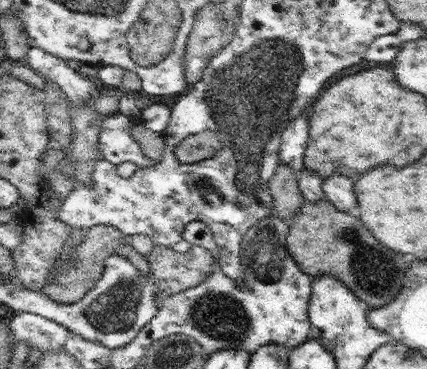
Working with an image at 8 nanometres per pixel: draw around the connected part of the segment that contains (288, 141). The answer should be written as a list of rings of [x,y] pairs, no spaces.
[[[301,115],[301,119],[295,119],[281,134],[280,161],[292,167],[295,172],[304,167],[304,153],[308,142],[307,127],[307,117]]]

